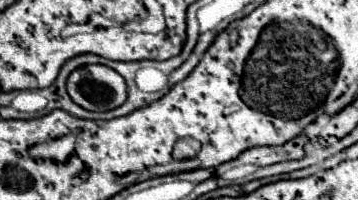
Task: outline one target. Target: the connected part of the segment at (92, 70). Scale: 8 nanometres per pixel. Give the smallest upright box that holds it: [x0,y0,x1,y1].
[67,64,127,112]

